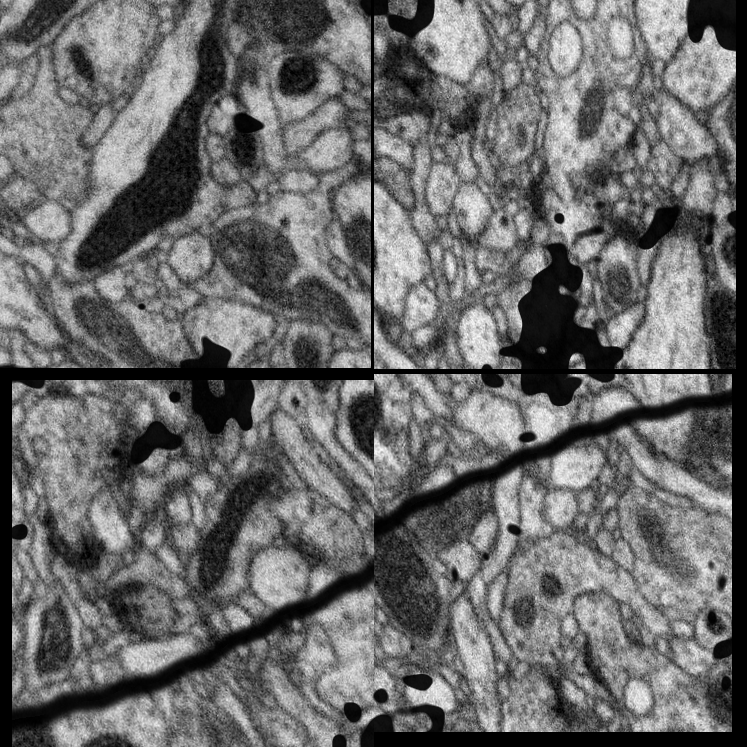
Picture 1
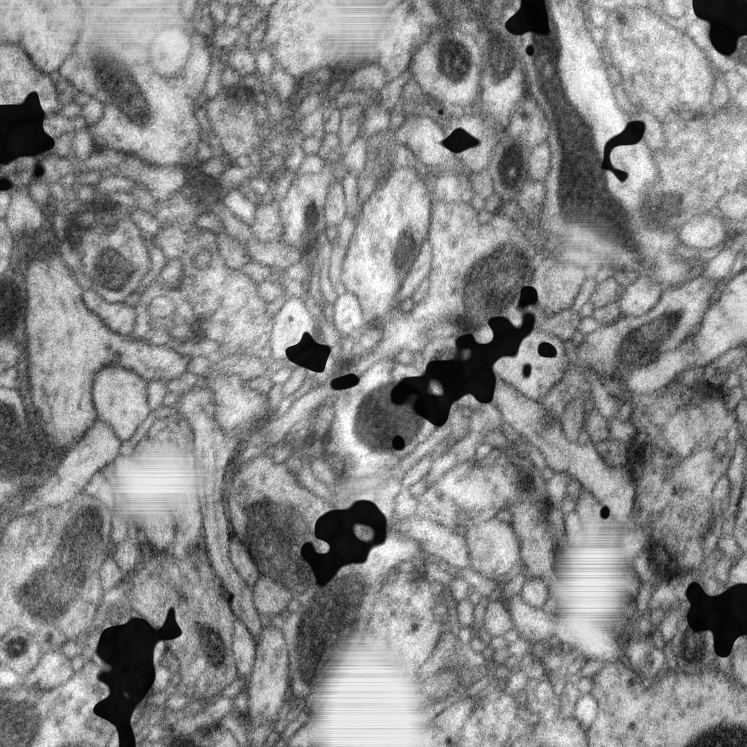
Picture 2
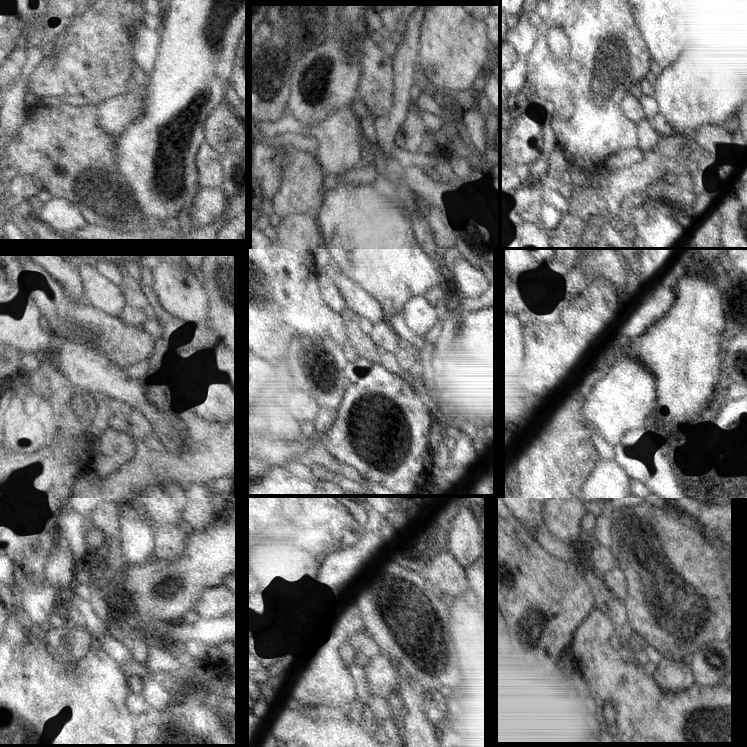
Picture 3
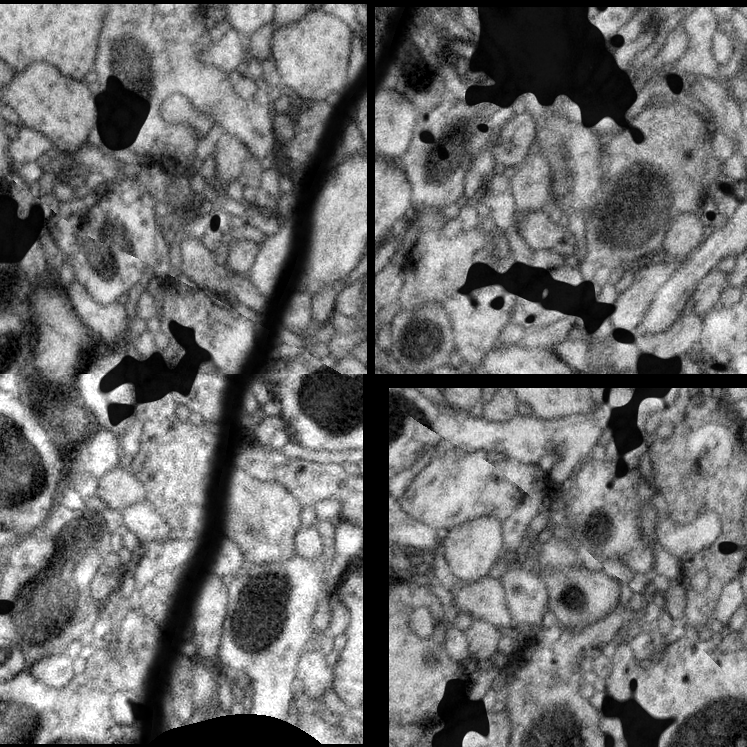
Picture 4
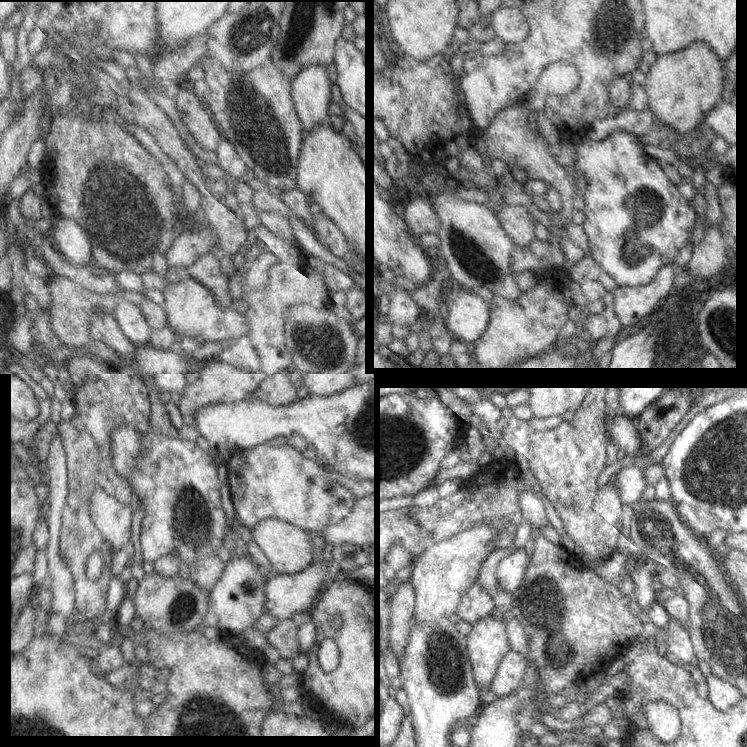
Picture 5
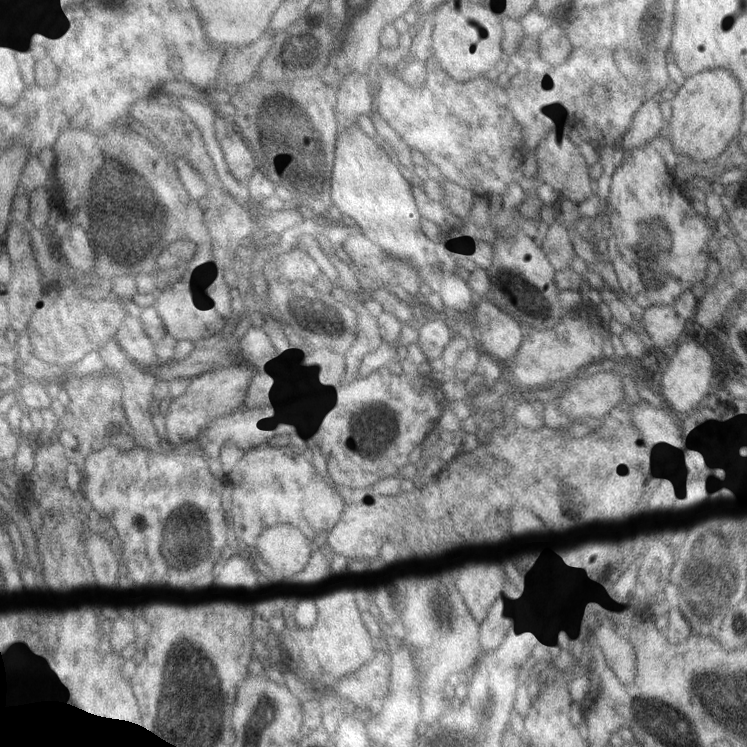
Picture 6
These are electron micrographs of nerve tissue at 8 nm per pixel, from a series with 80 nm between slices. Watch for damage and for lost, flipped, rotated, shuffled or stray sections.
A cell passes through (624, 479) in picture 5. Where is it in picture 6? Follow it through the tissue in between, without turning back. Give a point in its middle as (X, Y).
(694, 494)

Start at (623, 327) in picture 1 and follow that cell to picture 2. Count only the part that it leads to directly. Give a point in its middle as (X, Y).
(118, 315)

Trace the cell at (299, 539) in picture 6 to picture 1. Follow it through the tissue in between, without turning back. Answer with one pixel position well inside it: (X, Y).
(279, 578)

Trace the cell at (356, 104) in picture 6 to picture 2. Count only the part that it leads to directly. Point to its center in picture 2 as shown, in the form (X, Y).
(426, 141)

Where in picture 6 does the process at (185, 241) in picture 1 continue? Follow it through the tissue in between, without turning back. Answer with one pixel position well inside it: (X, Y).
(188, 313)

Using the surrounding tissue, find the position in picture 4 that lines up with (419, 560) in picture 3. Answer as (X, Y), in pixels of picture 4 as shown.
(247, 549)

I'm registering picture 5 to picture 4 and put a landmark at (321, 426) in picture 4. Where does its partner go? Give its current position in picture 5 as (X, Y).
(401, 475)

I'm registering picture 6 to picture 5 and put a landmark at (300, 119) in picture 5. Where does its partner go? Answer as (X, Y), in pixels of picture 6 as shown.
(335, 141)

